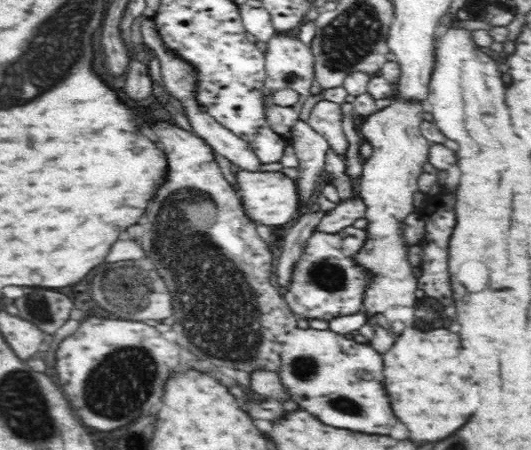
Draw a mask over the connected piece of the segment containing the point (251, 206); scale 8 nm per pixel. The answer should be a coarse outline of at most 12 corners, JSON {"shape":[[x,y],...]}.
{"shape":[[239,169],[231,186],[255,224],[281,226],[299,209],[282,172]]}

